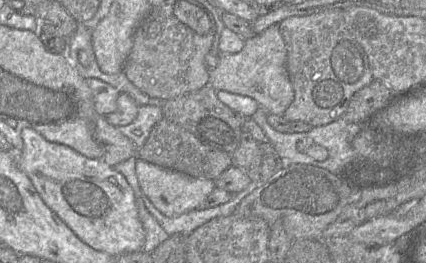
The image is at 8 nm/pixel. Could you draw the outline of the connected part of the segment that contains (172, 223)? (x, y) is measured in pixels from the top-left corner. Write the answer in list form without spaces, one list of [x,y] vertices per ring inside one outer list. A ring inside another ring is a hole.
[[[260,179],[251,180],[250,184],[244,190],[235,194],[228,202],[211,208],[191,210],[178,217],[165,216],[143,192],[142,195],[145,207],[169,236],[174,234],[184,234],[188,236],[195,229],[214,218],[231,215],[238,204],[262,184]]]

